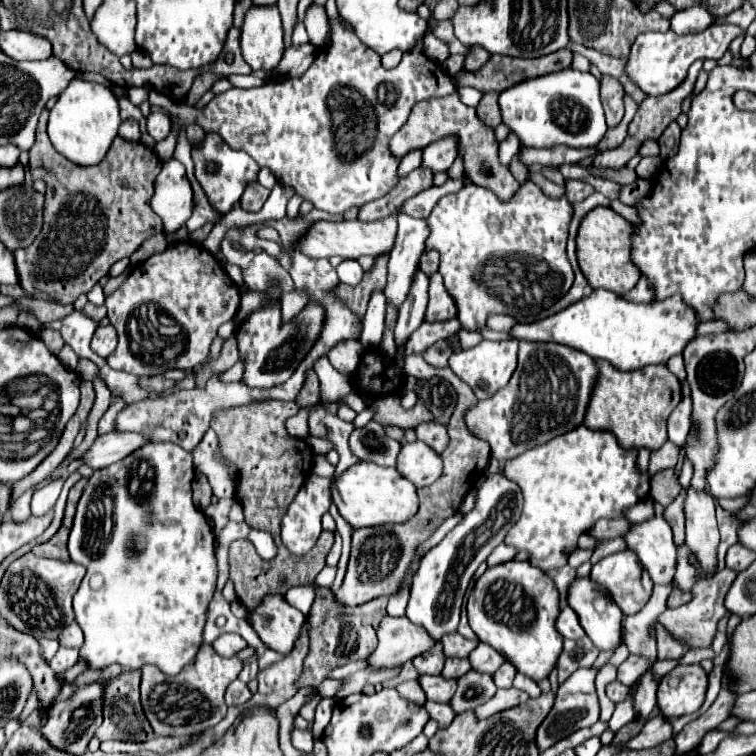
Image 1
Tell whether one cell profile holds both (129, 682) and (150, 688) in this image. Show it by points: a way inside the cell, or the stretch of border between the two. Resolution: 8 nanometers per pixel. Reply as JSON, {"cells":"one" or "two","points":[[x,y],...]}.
{"cells":"two","points":[[140,669],[141,704],[145,716],[147,717],[147,720],[149,720],[149,722],[151,723],[151,726],[153,727],[156,736]]}

